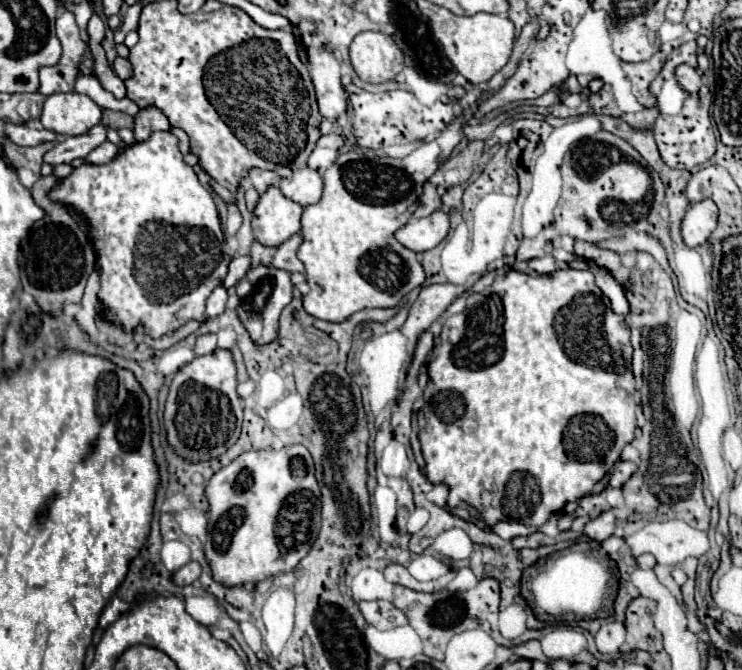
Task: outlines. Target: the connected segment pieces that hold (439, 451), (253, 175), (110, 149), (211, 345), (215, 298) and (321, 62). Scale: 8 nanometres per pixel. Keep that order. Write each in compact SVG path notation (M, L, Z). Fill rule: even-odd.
M564 268L564 270L556 270L554 274L528 276L528 274L518 272L518 270L508 270L504 276L498 276L498 278L494 280L494 284L488 286L484 292L480 292L480 294L470 294L468 300L466 300L466 310L460 312L460 314L456 314L456 316L452 316L452 318L448 318L448 320L444 322L444 328L442 328L440 338L442 338L442 344L440 344L438 348L434 348L434 356L432 356L430 362L428 362L428 376L430 376L430 380L432 380L434 386L436 386L436 394L434 394L434 396L430 398L430 402L428 402L426 416L424 416L424 418L426 418L426 424L418 424L418 436L420 436L420 442L422 442L422 456L424 456L424 460L426 460L426 478L428 478L432 484L446 484L446 486L448 486L448 490L450 490L450 492L448 492L448 496L450 496L450 498L448 498L448 506L458 506L458 502L466 502L468 506L472 506L472 508L476 508L476 510L480 512L482 520L484 520L488 526L494 526L496 522L504 522L504 520L506 520L506 522L514 520L514 522L520 522L520 524L524 524L524 526L536 526L536 528L540 528L552 514L560 512L568 502L578 502L580 498L592 494L594 484L596 484L598 480L602 480L604 474L606 474L606 470L604 470L604 458L606 458L606 454L610 452L610 448L612 448L610 454L620 454L620 452L622 452L622 446L616 444L616 442L632 442L634 430L636 430L636 402L634 402L634 398L632 398L630 392L636 392L636 390L634 390L634 376L632 376L630 328L626 326L624 316L614 314L612 308L606 304L604 294L602 294L600 288L594 284L592 272L588 272L588 270ZM484 490L492 492L492 504L490 504L490 508L482 508L480 496L482 496Z
M254 168L250 172L250 180L254 184L254 188L258 190L258 194L264 194L272 184L276 184L280 176L276 172L270 172L270 170L260 170L260 168Z
M104 142L86 156L86 162L88 164L108 164L110 160L116 158L116 154L118 154L118 148L112 142Z
M202 334L202 336L198 336L198 340L194 344L194 352L198 356L212 354L214 350L216 350L216 334Z
M218 286L210 298L208 298L208 304L206 304L206 314L210 318L216 318L218 314L222 314L226 310L226 300L228 300L228 292L224 286Z
M326 46L307 48L308 68L316 90L320 114L324 118L338 118L346 112L348 92L340 84L340 62Z

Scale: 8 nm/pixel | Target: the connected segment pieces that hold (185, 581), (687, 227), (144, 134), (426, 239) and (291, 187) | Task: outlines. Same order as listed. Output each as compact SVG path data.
M190 562L184 568L180 568L178 572L174 572L174 582L178 586L188 586L188 584L192 584L192 582L196 582L200 578L200 572L202 572L200 564L198 562Z
M712 200L692 204L682 220L684 244L696 248L708 242L710 234L716 230L716 222L718 222L718 208Z
M146 108L140 110L140 114L134 118L136 126L134 126L134 136L138 142L144 142L150 138L152 132L156 130L170 130L168 118L158 110L158 108Z
M436 210L428 218L410 218L410 222L396 232L396 240L414 252L426 252L436 248L446 238L448 230L448 216Z
M302 168L296 170L290 178L282 178L280 186L282 194L286 198L290 198L292 202L304 206L316 204L322 196L322 176L316 170L310 168Z

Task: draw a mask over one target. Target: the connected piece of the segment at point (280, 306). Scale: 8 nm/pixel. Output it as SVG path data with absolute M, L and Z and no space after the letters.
M250 268L248 274L238 282L236 292L240 296L240 306L238 306L238 316L246 330L250 332L252 340L256 344L268 344L276 338L278 334L278 316L284 310L284 306L290 304L292 300L292 282L290 282L290 272L286 270L276 270L276 268Z

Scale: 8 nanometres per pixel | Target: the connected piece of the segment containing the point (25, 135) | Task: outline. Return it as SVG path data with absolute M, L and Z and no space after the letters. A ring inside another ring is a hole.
M4 124L2 126L2 132L18 146L36 146L36 144L42 144L46 140L54 140L56 134L50 132L50 130L30 130L26 128L24 124L22 126L16 126L16 124Z

